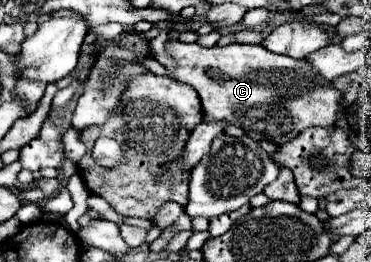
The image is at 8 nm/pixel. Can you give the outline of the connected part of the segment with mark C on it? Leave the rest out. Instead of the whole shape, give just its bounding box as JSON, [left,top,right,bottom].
[164,39,342,145]

